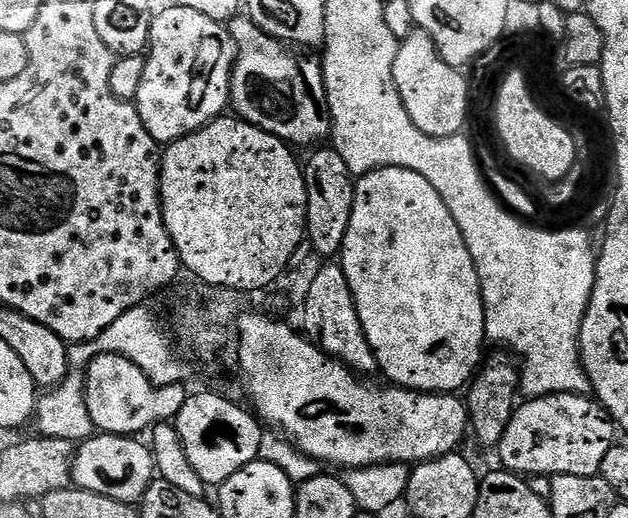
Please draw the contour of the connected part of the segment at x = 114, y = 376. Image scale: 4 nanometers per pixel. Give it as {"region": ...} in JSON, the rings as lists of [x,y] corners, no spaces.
{"region":[[[99,355],[85,367],[87,408],[92,424],[109,435],[138,436],[159,423],[170,423],[181,413],[189,391],[183,383],[155,387],[133,361],[120,355]]]}

